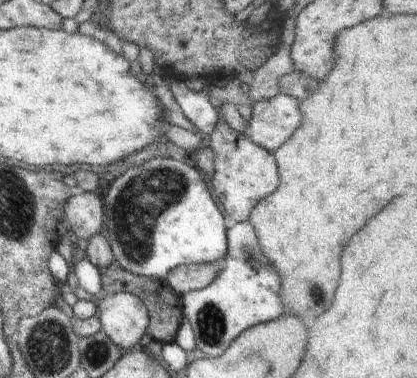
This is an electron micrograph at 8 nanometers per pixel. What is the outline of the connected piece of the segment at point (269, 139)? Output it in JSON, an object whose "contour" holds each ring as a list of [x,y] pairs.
{"contour":[[[279,93],[269,99],[253,103],[252,116],[243,133],[258,146],[274,152],[299,127],[302,115],[299,101]]]}

